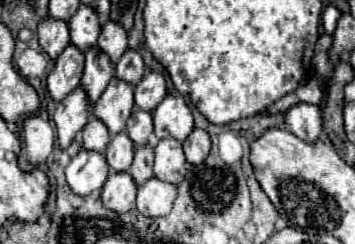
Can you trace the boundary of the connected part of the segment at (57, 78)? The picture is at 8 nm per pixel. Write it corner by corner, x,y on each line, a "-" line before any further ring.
69,45
59,55
53,71
47,77
47,91
53,101
63,101
75,87
79,87
83,73
83,59
85,55
73,45

